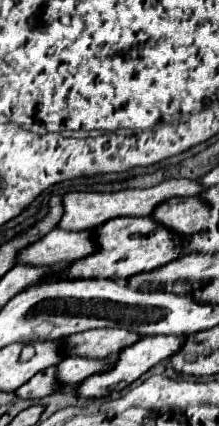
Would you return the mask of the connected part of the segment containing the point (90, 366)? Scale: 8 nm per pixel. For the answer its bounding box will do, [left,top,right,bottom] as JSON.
[56,354,114,386]

